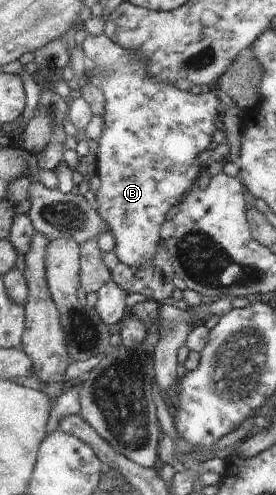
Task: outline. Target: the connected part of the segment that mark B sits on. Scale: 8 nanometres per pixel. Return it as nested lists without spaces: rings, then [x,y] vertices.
[[[105,33],[98,37],[88,34],[82,42],[82,50],[87,58],[91,60],[89,64],[92,66],[91,71],[86,73],[86,75],[94,85],[97,85],[103,91],[106,98],[106,111],[103,116],[104,126],[101,136],[97,139],[98,152],[95,154],[96,162],[94,166],[101,184],[95,194],[95,200],[98,205],[97,211],[104,218],[104,222],[112,232],[112,236],[115,240],[113,252],[117,255],[117,258],[130,267],[145,267],[155,260],[155,257],[159,252],[159,247],[161,244],[164,244],[161,236],[159,236],[159,232],[161,232],[163,222],[167,221],[167,212],[169,212],[175,204],[181,204],[184,199],[183,194],[185,194],[185,192],[193,186],[193,182],[197,180],[197,174],[199,174],[199,162],[197,162],[197,156],[199,156],[199,154],[207,148],[207,144],[211,142],[211,132],[215,130],[215,119],[217,119],[215,116],[215,112],[217,112],[217,98],[211,94],[211,90],[193,95],[189,93],[188,90],[177,88],[175,83],[160,81],[153,73],[150,73],[150,64],[148,63],[145,54],[141,51],[128,49],[123,45],[117,44]]]

